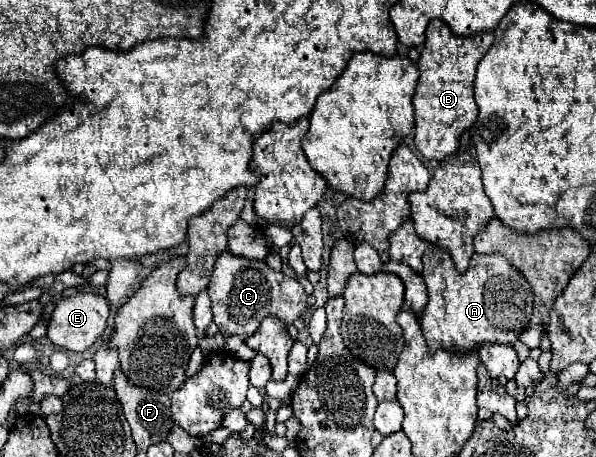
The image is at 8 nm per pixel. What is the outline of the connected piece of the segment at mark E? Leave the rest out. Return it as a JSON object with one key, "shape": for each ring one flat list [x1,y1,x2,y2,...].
{"shape":[[74,293,70,297,64,297,56,303,56,309,52,313,46,335,52,341,52,345,56,345,56,347,82,353,88,347,92,347,92,343,96,343,96,339,104,333,106,319,108,319,108,309,110,307,108,307,108,301,106,301,104,295]]}

